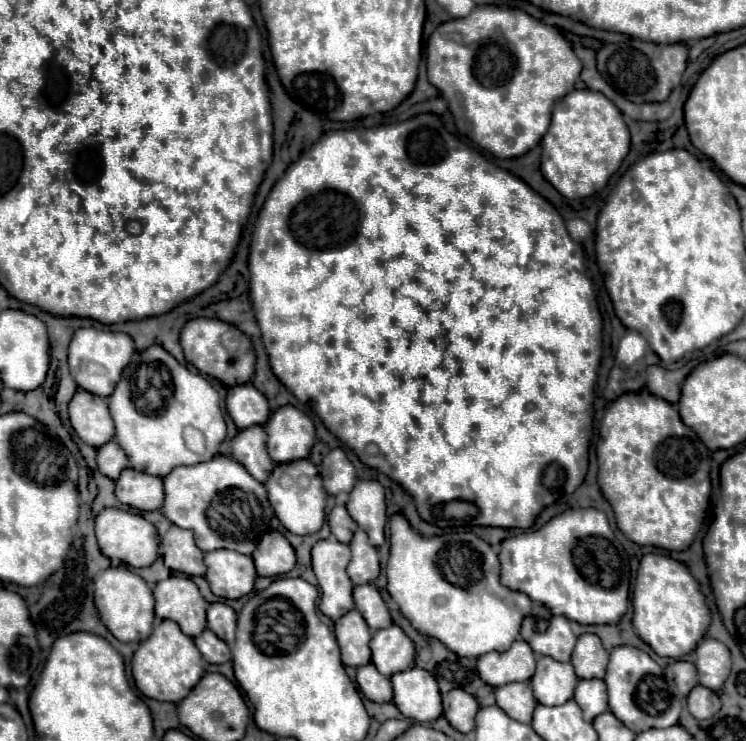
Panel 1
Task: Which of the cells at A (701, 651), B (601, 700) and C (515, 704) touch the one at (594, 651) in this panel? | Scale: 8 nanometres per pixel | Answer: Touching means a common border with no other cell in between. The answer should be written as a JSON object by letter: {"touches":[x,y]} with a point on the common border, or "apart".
{"A":"apart","B":{"touches":[591,678]},"C":"apart"}

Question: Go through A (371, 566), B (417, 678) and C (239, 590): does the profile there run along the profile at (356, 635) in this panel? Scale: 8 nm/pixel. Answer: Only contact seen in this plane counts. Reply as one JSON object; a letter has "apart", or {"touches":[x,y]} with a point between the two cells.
{"A":"apart","B":"apart","C":"apart"}

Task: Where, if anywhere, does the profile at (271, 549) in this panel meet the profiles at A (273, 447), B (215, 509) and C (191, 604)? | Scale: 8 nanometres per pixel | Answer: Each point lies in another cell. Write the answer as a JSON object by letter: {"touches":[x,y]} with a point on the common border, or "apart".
{"A":"apart","B":{"touches":[259,541]},"C":"apart"}

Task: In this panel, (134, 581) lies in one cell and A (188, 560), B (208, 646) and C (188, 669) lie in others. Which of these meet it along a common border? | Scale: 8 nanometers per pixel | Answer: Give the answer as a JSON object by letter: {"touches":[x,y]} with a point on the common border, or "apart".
{"A":"apart","B":"apart","C":{"touches":[149,634]}}

